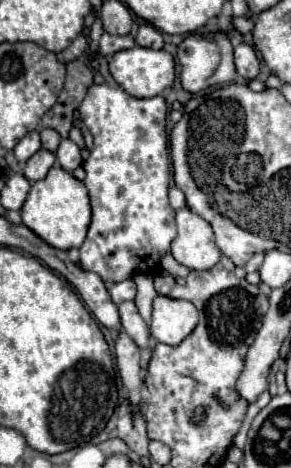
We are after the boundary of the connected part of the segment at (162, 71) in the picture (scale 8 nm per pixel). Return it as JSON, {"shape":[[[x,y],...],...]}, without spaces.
{"shape":[[[134,46],[110,58],[110,74],[136,98],[152,98],[174,84],[174,58],[164,50]]]}

